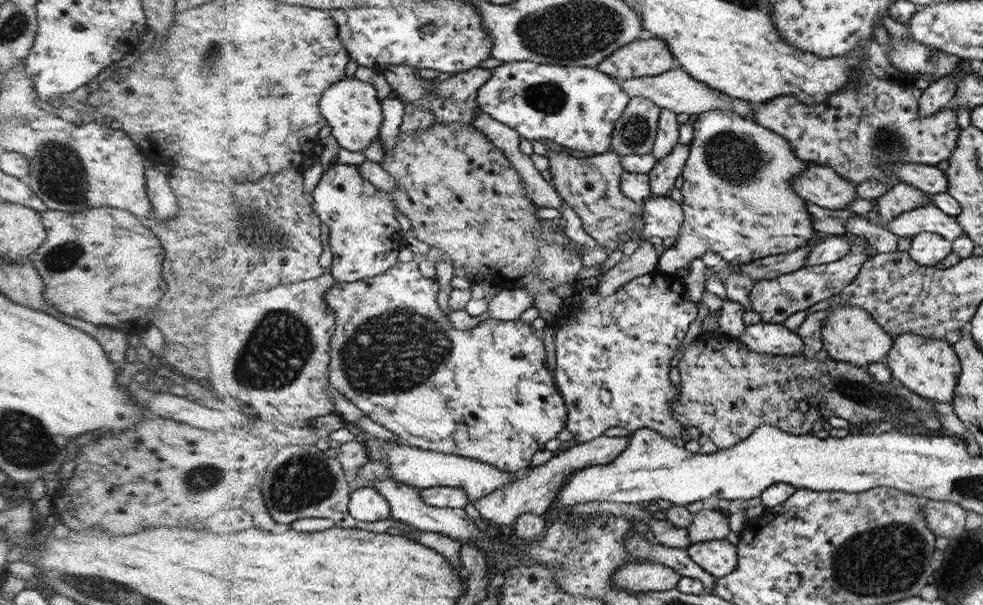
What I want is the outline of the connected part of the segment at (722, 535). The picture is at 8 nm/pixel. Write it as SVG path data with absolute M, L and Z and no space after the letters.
M700 510L693 514L690 525L687 526L689 539L692 543L701 543L726 539L730 532L729 518L721 510Z

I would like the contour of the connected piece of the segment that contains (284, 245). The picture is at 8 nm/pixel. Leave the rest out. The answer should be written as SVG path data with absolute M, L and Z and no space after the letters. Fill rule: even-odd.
M172 166L168 180L175 194L179 209L169 221L153 221L150 231L158 236L164 248L162 277L167 290L153 312L150 324L164 335L162 360L167 361L178 373L205 384L210 378L207 356L208 320L213 311L246 292L268 292L283 284L312 280L325 276L320 264L324 254L321 216L306 198L306 179L303 170L290 169L277 175L268 175L255 181L224 179L211 181L199 172ZM242 218L252 224L250 230L242 228Z

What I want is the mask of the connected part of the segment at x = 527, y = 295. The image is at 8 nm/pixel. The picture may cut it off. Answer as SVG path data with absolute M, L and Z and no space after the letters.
M523 288L502 289L488 303L490 319L518 319L522 312L533 306L533 303L534 295L530 293L530 290L524 290Z

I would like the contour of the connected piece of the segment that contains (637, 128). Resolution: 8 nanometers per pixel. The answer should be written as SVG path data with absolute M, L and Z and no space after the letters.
M635 96L629 99L628 108L621 114L620 120L612 134L612 150L620 156L627 154L648 154L653 149L657 140L657 129L660 128L661 107L643 96Z

